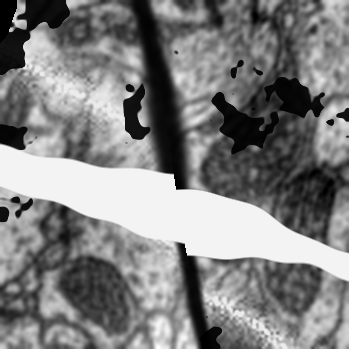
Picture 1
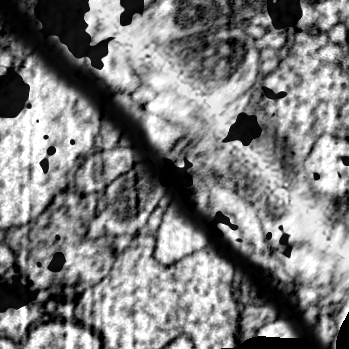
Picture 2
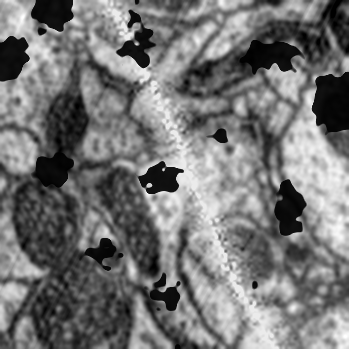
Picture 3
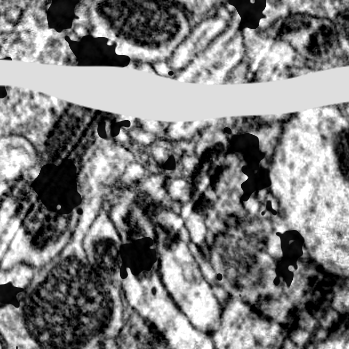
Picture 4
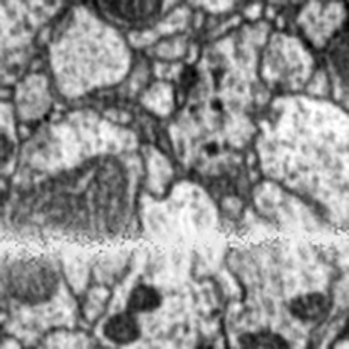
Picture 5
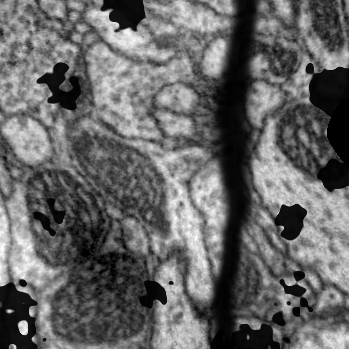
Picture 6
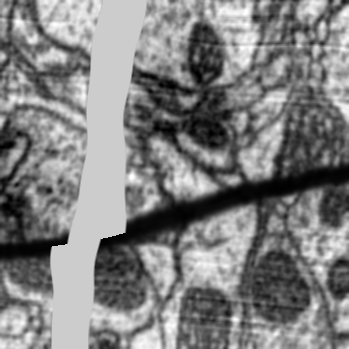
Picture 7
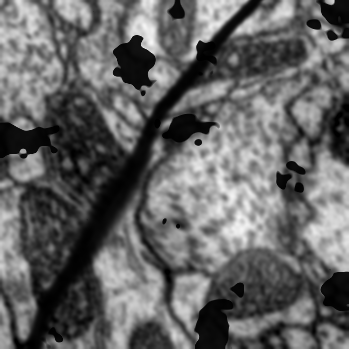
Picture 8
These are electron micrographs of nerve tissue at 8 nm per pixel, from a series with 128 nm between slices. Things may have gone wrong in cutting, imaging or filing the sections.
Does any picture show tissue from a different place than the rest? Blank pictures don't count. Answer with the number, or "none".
5

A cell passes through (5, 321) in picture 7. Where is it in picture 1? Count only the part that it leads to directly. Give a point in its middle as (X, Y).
(71, 337)

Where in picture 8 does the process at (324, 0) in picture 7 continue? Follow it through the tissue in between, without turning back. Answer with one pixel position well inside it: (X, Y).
(73, 10)

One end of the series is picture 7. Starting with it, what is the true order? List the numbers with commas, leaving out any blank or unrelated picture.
7, 8, 1, 6, 3, 4, 2

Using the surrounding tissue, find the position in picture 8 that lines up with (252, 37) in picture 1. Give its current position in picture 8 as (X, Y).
(107, 59)

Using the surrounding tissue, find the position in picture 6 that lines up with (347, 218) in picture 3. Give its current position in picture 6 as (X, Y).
(321, 230)

